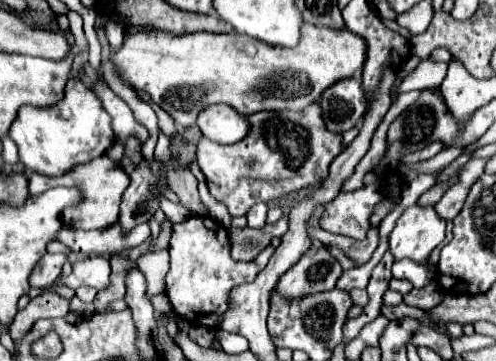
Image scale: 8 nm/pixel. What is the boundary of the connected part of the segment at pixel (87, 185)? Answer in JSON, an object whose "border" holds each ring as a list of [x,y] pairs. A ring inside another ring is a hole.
{"border":[[[105,155],[93,159],[93,163],[83,163],[81,167],[73,167],[69,175],[59,175],[59,177],[47,177],[47,175],[37,175],[37,173],[29,175],[31,195],[39,195],[39,191],[47,191],[51,187],[61,187],[61,185],[77,187],[83,197],[81,203],[77,203],[75,207],[65,207],[62,211],[63,225],[73,227],[73,229],[105,229],[105,227],[115,225],[119,219],[119,203],[121,203],[123,191],[129,185],[129,175]]]}

